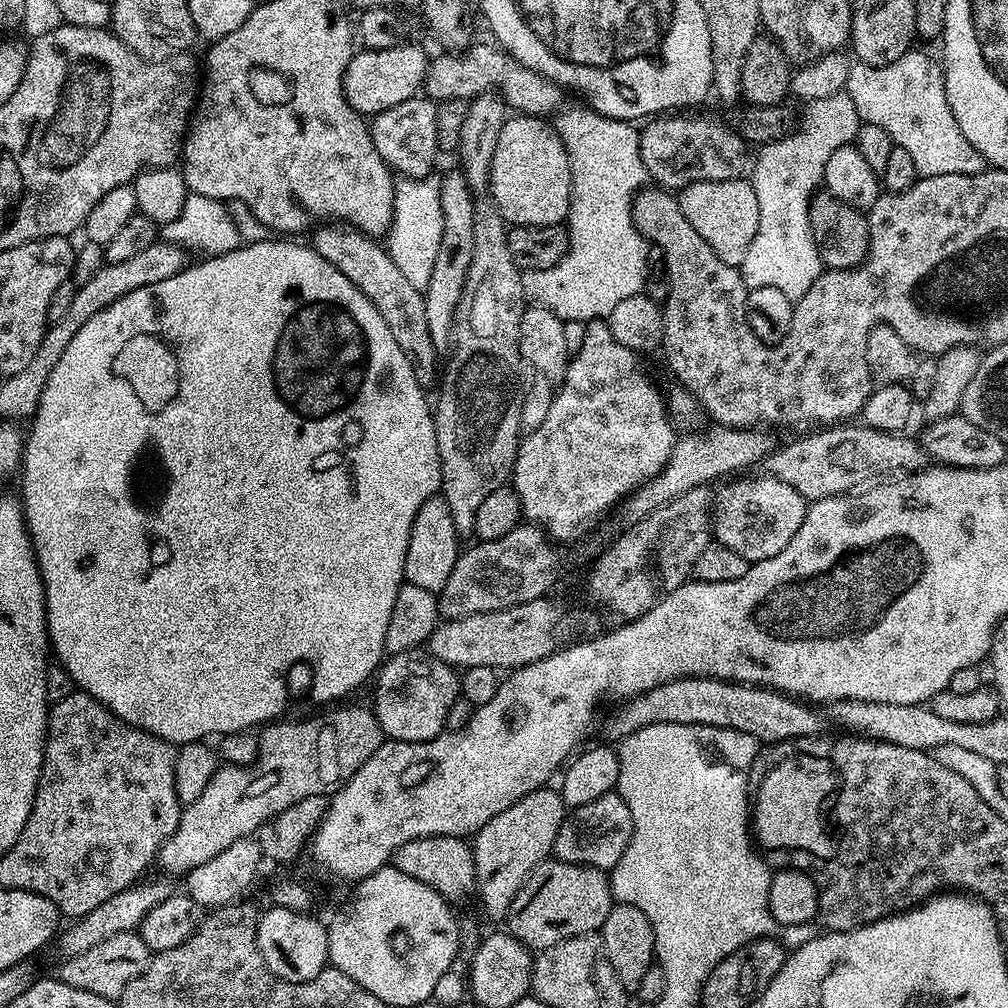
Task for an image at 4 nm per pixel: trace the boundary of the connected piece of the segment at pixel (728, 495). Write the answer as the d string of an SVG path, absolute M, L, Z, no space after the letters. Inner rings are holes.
M759 474L753 480L736 478L729 488L718 492L718 503L714 508L714 540L722 546L730 546L749 562L774 558L783 550L786 542L798 534L798 526L808 513L809 501L805 500L794 486L786 486L770 474ZM736 480L736 481L735 481Z

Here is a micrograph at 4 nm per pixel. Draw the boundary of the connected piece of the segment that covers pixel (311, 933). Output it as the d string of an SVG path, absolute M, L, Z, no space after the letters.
M269 907L269 912L259 917L256 926L258 950L278 978L286 982L313 980L329 963L328 929L315 920L315 915L295 912L286 908Z

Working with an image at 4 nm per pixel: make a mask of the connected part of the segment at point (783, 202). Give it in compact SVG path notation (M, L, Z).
M847 91L830 98L807 101L803 108L804 113L801 116L799 113L798 127L795 130L781 140L768 141L757 151L760 152L757 156L755 153L754 163L750 168L750 183L754 194L758 194L758 234L754 234L754 242L750 242L750 250L739 267L745 289L774 286L774 290L782 290L782 294L786 294L786 298L793 302L801 300L806 290L814 286L820 273L825 271L812 233L812 198L821 187L830 154L834 154L834 150L842 146L852 144L862 123L862 117L858 110L854 110L854 102L848 97Z

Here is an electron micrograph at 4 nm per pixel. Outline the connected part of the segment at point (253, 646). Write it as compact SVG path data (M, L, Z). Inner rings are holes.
M272 238L272 239L276 239L276 240L260 240L260 241L258 241L258 242L257 242L257 244L248 244L248 243L245 243L245 244L244 244L244 245L243 245L243 246L241 246L241 247L239 247L239 248L237 248L237 249L236 249L236 251L235 251L235 252L227 252L227 253L226 253L226 254L222 254L222 255L221 255L221 256L210 256L210 257L207 257L207 258L204 258L204 259L201 259L201 261L202 261L202 262L201 262L201 264L200 264L200 265L198 265L198 266L197 266L197 268L196 268L196 272L195 272L195 270L194 270L194 268L195 268L195 267L192 267L192 266L189 266L189 267L187 267L187 268L184 268L184 269L182 269L182 270L181 270L181 271L180 271L180 272L179 272L179 273L178 273L178 274L174 274L174 278L165 278L165 280L164 280L164 281L162 281L162 282L154 282L154 286L150 286L150 287L149 287L149 288L143 288L143 289L142 289L142 290L134 290L134 291L133 291L133 292L132 292L132 295L131 295L131 296L123 296L123 297L122 297L122 298L118 298L118 302L114 302L114 303L113 303L113 304L111 304L111 305L110 305L110 306L106 306L106 310L98 310L98 314L94 314L94 318L90 318L90 322L86 322L86 326L82 326L82 330L78 330L78 334L74 334L74 338L73 338L73 340L72 340L72 341L70 341L70 346L66 346L66 351L64 351L64 352L63 352L63 353L62 353L62 358L58 358L58 366L54 366L54 370L53 370L53 371L52 371L52 373L51 373L51 374L50 374L50 378L49 378L49 379L48 379L48 381L47 381L47 382L46 382L46 386L45 386L45 387L44 387L44 389L43 389L43 390L42 390L42 398L41 398L41 399L40 399L40 401L39 401L39 402L38 402L38 406L37 406L37 407L36 407L36 414L35 414L35 417L34 417L34 419L33 419L33 420L32 420L32 421L31 421L31 424L32 424L32 423L33 423L33 424L32 424L32 429L30 429L30 430L29 430L29 432L26 432L26 439L25 439L25 440L24 440L24 455L23 455L23 457L22 457L22 459L21 459L21 462L20 462L20 466L19 466L19 469L18 469L18 477L19 477L19 476L20 476L20 492L21 492L21 493L20 493L20 492L19 492L19 495L20 495L20 496L21 496L21 497L22 497L22 507L23 507L23 509L24 509L24 524L25 524L25 526L26 526L26 527L27 527L27 528L28 528L28 533L29 533L29 534L30 534L30 538L31 538L31 539L32 539L32 549L33 549L33 550L34 550L34 554L35 554L35 555L36 555L36 561L37 561L37 562L38 562L38 566L39 566L39 567L40 567L40 577L41 577L41 578L42 578L42 582L43 582L43 583L44 583L44 601L45 601L45 602L46 602L46 618L47 618L47 619L48 619L48 642L49 642L49 645L50 645L50 648L51 648L51 651L52 651L52 652L53 652L53 653L54 653L54 656L55 656L55 659L56 659L56 660L57 660L57 661L58 661L58 663L59 663L59 664L61 664L61 665L62 665L62 666L63 666L63 668L64 668L64 669L65 669L65 670L67 670L67 671L68 671L68 673L69 673L69 674L70 674L70 678L74 678L74 682L75 682L75 683L76 683L76 687L77 687L77 689L79 689L79 691L82 691L82 692L85 692L85 693L86 693L86 694L90 694L90 695L91 695L91 696L92 696L92 697L93 697L93 698L94 698L94 699L95 699L95 700L96 700L96 701L98 701L98 702L99 702L99 704L101 704L101 705L102 705L102 706L106 706L106 707L107 707L107 708L109 708L109 710L111 710L111 711L112 711L112 713L114 713L114 714L115 714L115 715L116 715L116 716L117 716L117 717L118 717L118 718L122 718L122 719L123 719L123 720L124 720L124 721L125 721L125 722L127 722L127 723L128 723L128 724L133 724L133 726L134 726L134 727L135 727L135 728L142 728L142 729L144 729L144 731L145 731L145 732L149 732L149 733L150 733L150 734L154 734L154 735L155 735L155 736L160 736L160 737L161 737L161 738L163 738L163 740L167 740L167 741L168 741L168 743L169 743L169 744L171 744L171 745L173 745L173 746L179 746L179 745L182 745L182 744L186 744L186 743L189 743L189 741L192 741L192 742L200 742L200 741L203 741L203 740L204 740L204 739L205 739L205 738L212 738L212 737L208 737L208 736L213 736L213 738L219 738L219 737L222 737L222 736L225 736L225 735L226 735L226 734L230 734L230 733L231 733L231 732L237 732L237 731L238 731L238 730L252 730L252 729L255 729L255 728L256 728L256 727L257 727L257 726L256 726L256 725L255 725L255 724L260 724L260 725L259 725L259 726L264 726L264 725L267 725L267 724L268 724L268 723L269 723L269 722L272 722L272 721L275 721L275 720L276 720L276 719L277 719L277 718L280 718L280 717L283 717L283 716L280 716L280 715L282 715L282 714L283 714L283 712L284 712L284 707L286 707L286 706L287 706L287 704L288 704L288 700L289 700L289 701L290 701L290 693L289 693L289 690L288 690L288 681L287 681L287 679L286 679L286 677L287 677L287 675L288 675L288 673L289 673L289 672L291 672L291 671L292 671L292 667L293 667L293 665L295 665L295 664L302 664L302 663L305 663L305 664L308 664L308 665L310 665L310 666L311 666L311 668L312 668L312 687L311 687L311 689L310 689L310 696L313 696L313 698L314 698L314 699L316 699L316 700L336 700L336 701L332 701L332 702L340 702L340 701L343 701L343 700L340 700L340 699L342 699L342 698L343 698L343 696L348 696L348 695L350 695L350 694L351 694L351 692L352 692L352 691L354 691L354 690L355 690L355 688L356 688L356 687L358 687L358 686L359 686L359 684L364 684L364 683L366 683L366 682L367 682L367 680L368 680L368 683L369 683L369 680L370 680L370 677L371 677L371 676L372 676L372 675L373 675L373 673L375 673L375 672L376 672L376 671L377 671L377 669L379 669L379 667L380 667L380 665L381 665L381 663L382 663L382 661L383 661L383 660L384 660L384 659L385 659L385 656L386 656L386 653L385 653L385 650L384 650L384 643L385 643L385 642L386 642L386 626L387 626L387 625L388 625L388 623L389 623L389 622L390 622L390 610L394 610L394 598L398 598L398 590L399 590L399 589L400 589L400 586L401 586L401 584L403 584L403 583L405 583L405 579L404 579L404 563L405 563L405 562L406 562L406 546L407 546L407 545L408 545L408 543L409 543L409 542L410 542L410 526L411 526L411 525L412 525L412 523L413 523L413 522L414 522L414 514L418 514L418 510L419 510L419 509L420 509L420 507L421 507L421 506L422 506L422 502L426 502L426 501L427 501L427 500L428 500L428 497L430 497L430 496L434 496L434 495L437 495L437 493L439 493L439 492L440 492L440 475L439 475L439 471L438 471L438 457L437 457L437 454L436 454L436 425L435 425L435 423L434 423L434 408L433 408L433 405L432 405L432 404L431 404L431 403L430 403L430 400L427 400L427 398L426 398L426 397L424 397L424 396L427 396L427 395L426 395L426 392L425 392L425 389L423 389L423 388L421 388L421 387L420 387L420 383L419 383L419 382L418 382L418 378L414 378L414 370L410 370L410 362L406 362L406 354L402 354L402 350L401 350L401 349L400 349L400 347L399 347L399 346L398 346L398 342L394 342L394 336L393 336L393 335L392 335L392 334L390 334L390 330L389 330L389 328L387 328L387 327L386 327L386 322L382 322L382 314L378 314L378 310L374 310L374 306L373 306L373 305L372 305L372 303L371 303L371 302L369 302L369 300L367 300L367 299L366 299L366 297L364 297L364 295L362 295L362 294L361 294L361 292L360 292L360 291L359 291L359 290L358 290L358 286L354 286L354 282L350 282L350 278L346 278L346 274L341 274L341 273L340 273L340 271L339 271L339 270L334 270L334 266L330 266L330 262L326 262L326 258L322 258L322 257L321 257L321 256L319 256L319 255L318 255L318 253L316 253L316 251L315 251L315 250L314 250L314 249L312 249L312 248L311 248L311 247L310 247L310 246L309 246L309 245L308 245L308 244L307 244L307 243L304 243L304 244L291 244L291 242L290 242L290 241L288 241L288 240L291 240L291 239L288 239L288 238Z

